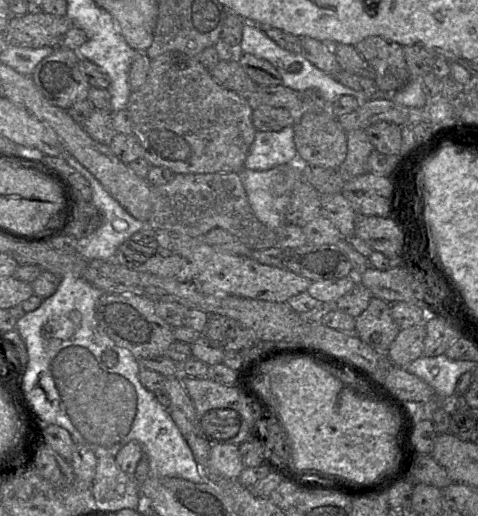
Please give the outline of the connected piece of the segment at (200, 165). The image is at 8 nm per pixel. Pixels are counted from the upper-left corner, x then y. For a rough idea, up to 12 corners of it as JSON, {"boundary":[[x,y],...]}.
{"boundary":[[198,57],[151,59],[129,97],[151,166],[240,172],[251,103]]}

